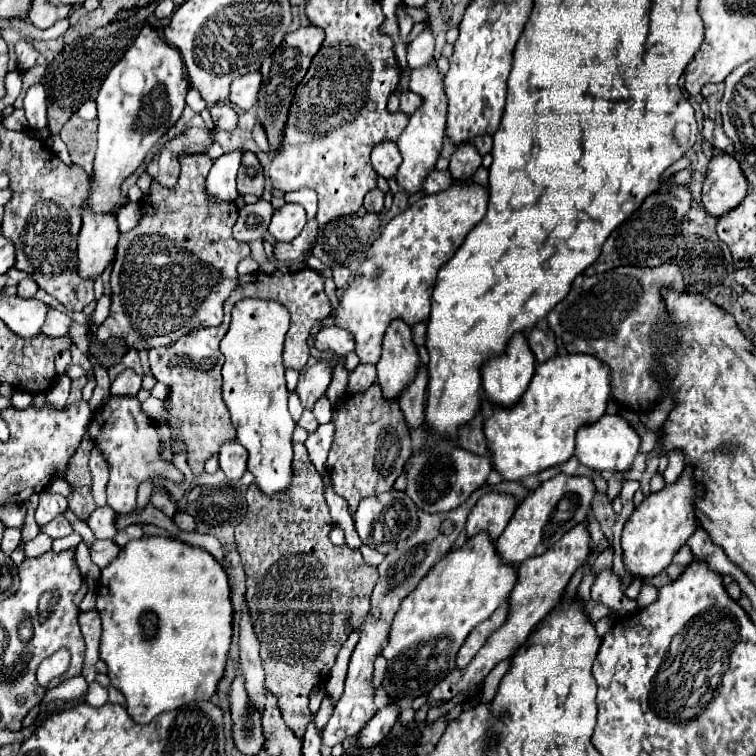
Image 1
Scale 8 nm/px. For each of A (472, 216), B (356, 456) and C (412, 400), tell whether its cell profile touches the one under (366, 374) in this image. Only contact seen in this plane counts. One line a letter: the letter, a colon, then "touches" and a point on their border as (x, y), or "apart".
A: touches (369, 363)
B: touches (362, 391)
C: apart

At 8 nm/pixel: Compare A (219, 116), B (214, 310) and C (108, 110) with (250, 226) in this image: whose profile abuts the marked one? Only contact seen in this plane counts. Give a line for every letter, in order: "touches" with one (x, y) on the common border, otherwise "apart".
A: apart
B: touches (232, 230)
C: apart

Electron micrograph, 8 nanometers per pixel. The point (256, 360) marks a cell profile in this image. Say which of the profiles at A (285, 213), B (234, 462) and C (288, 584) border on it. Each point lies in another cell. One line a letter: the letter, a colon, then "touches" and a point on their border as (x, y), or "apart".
A: apart
B: touches (246, 451)
C: touches (291, 480)

